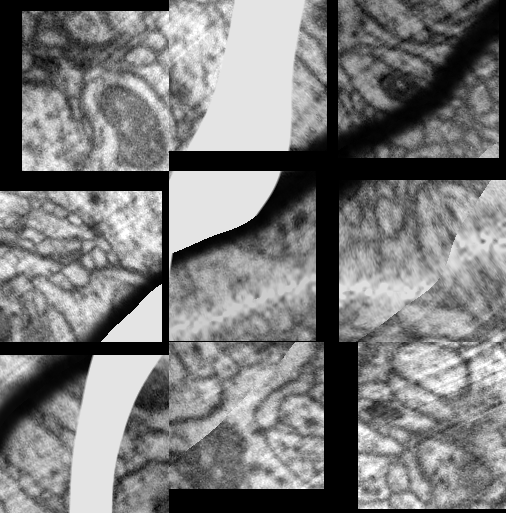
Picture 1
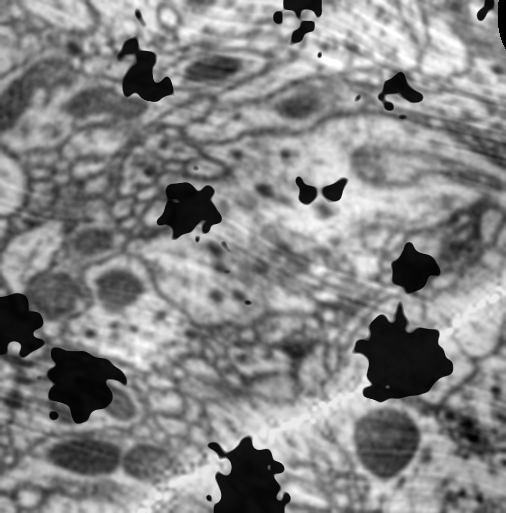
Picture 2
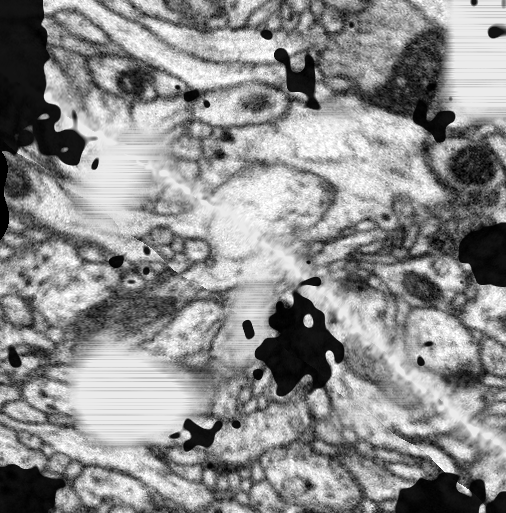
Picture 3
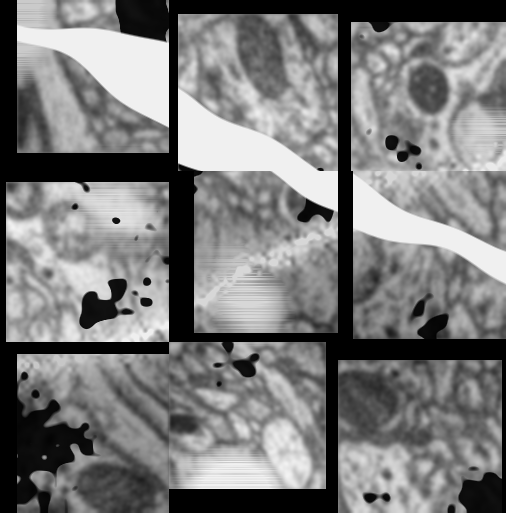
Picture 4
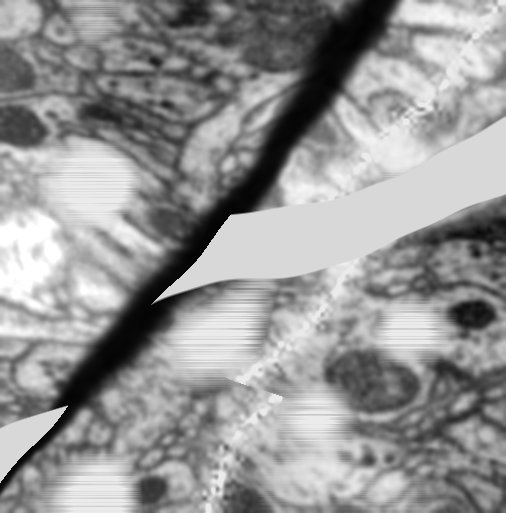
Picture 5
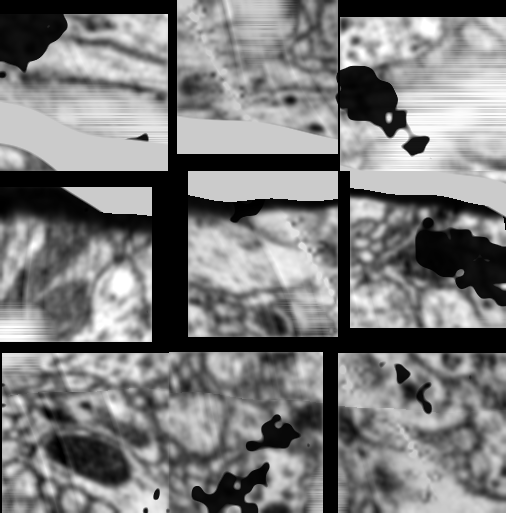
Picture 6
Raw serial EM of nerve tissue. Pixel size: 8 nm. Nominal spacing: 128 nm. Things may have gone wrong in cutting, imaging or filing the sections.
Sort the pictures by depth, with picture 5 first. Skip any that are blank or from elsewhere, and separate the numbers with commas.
5, 1, 3, 4, 6, 2

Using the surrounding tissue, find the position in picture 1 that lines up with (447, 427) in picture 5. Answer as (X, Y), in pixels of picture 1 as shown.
(87, 43)

